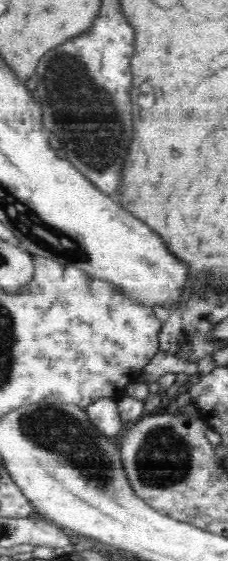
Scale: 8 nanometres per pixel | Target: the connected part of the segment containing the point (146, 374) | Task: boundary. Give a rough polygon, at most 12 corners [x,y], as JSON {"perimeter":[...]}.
{"perimeter":[[157,351],[143,367],[140,381],[156,382],[172,373],[192,375],[198,361],[191,363]]}

